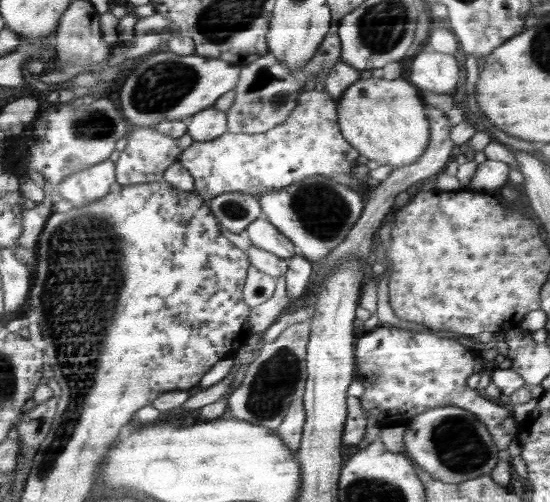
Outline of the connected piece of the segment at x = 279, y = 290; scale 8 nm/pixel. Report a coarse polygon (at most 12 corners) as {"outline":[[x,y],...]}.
{"outline":[[284,275],[274,294],[252,308],[254,333],[263,333],[291,305]]}

